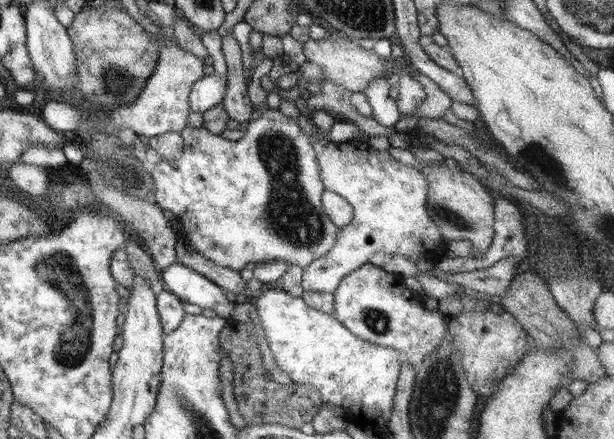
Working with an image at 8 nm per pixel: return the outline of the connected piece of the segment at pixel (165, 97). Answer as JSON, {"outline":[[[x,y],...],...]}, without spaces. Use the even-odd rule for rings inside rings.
{"outline":[[[168,42],[166,46],[159,46],[158,63],[154,72],[146,81],[146,87],[138,95],[136,102],[118,106],[118,109],[109,112],[102,122],[97,123],[97,129],[104,132],[118,133],[122,128],[132,128],[138,137],[156,137],[168,132],[180,132],[189,125],[191,110],[189,107],[189,94],[192,86],[206,76],[204,69],[209,61],[196,57],[183,50],[178,44]]]}

